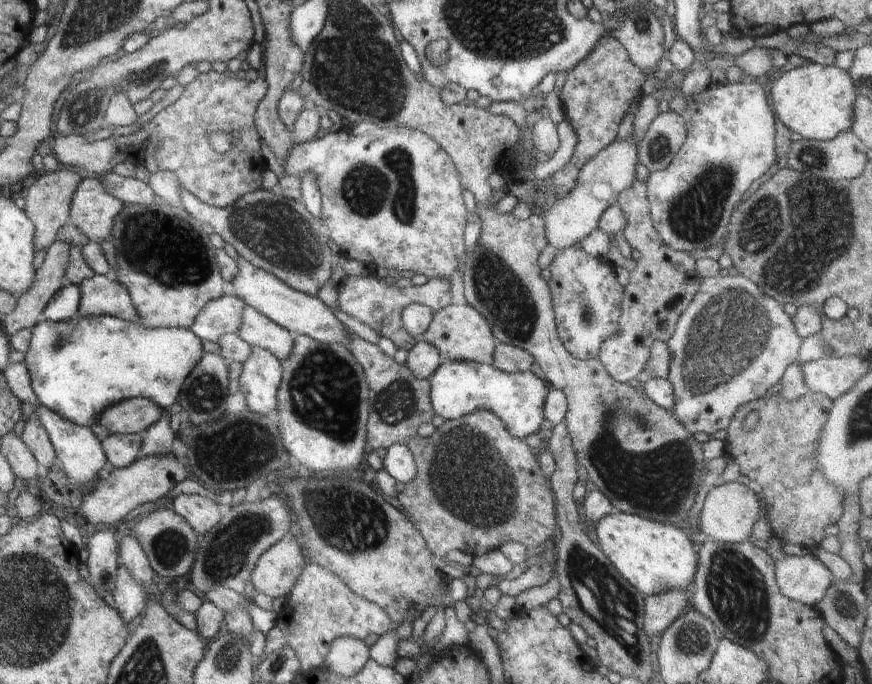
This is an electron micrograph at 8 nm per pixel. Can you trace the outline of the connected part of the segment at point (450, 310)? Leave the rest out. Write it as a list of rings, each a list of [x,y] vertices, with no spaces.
[[[461,299],[437,311],[426,332],[418,336],[417,340],[434,344],[440,352],[442,362],[453,359],[454,361],[493,365],[493,356],[497,346],[492,328],[486,323],[482,314]]]

